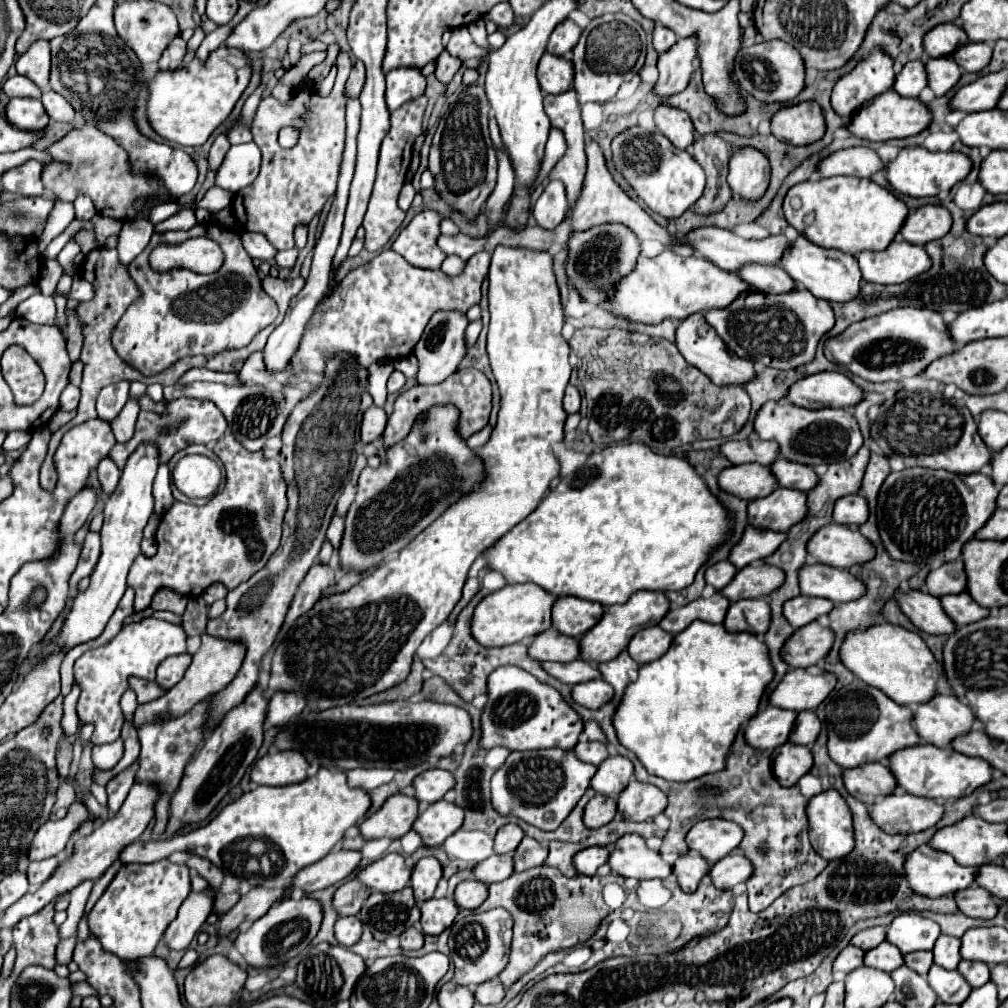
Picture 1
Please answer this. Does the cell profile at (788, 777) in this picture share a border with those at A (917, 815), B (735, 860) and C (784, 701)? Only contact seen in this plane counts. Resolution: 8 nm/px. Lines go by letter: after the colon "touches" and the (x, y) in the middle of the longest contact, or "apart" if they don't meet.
A: apart
B: apart
C: apart

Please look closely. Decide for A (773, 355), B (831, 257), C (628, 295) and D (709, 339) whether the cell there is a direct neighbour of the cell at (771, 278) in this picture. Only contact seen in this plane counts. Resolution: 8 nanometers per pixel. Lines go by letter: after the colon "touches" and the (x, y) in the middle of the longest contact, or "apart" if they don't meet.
A: touches (775, 293)
B: touches (789, 274)
C: touches (746, 280)
D: apart

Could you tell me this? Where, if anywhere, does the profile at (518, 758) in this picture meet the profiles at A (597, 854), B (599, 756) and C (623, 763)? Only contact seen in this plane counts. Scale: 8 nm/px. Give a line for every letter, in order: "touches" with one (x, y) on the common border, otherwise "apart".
A: apart
B: touches (584, 761)
C: touches (593, 776)

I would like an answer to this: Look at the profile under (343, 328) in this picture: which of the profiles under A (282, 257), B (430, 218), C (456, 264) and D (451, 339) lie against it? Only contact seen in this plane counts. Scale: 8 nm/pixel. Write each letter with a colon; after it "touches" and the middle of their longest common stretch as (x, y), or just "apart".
A: apart
B: touches (411, 263)
C: touches (453, 275)
D: touches (429, 320)

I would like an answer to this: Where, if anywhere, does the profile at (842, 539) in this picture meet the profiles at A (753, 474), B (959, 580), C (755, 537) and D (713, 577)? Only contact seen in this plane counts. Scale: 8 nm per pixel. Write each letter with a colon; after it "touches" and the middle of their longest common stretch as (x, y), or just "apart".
A: apart
B: apart
C: apart
D: apart

